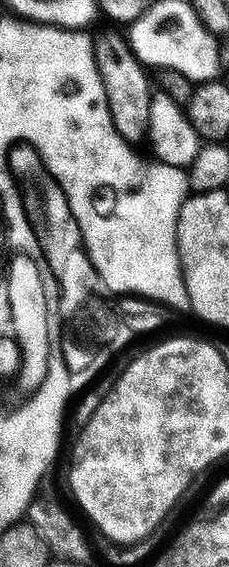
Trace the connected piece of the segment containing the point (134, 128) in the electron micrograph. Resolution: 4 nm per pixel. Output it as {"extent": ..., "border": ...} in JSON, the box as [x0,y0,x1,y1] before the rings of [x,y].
{"extent":[93,30,152,144],"border":[[[106,30],[99,38],[93,39],[94,60],[100,72],[100,80],[104,84],[104,96],[108,100],[108,108],[112,116],[112,124],[116,124],[116,132],[124,136],[126,142],[138,144],[146,138],[148,126],[148,108],[152,82],[146,79],[147,67],[139,62],[137,56],[130,51],[130,43],[114,30]]]}

